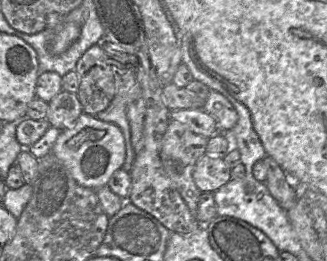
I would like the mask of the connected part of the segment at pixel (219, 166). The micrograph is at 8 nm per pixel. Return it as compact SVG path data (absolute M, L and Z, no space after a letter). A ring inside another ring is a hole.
M205 153L195 164L193 179L201 192L215 192L231 179L231 169L224 158Z

